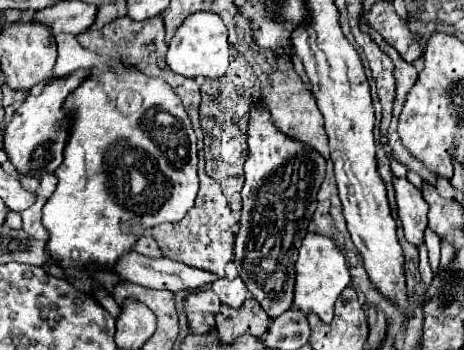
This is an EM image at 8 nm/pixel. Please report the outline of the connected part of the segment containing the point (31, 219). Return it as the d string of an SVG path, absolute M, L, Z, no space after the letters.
M38 197L36 203L22 213L22 219L24 219L24 231L28 235L34 235L36 239L48 241L50 235L48 235L46 227L42 225L42 207L44 207L44 203L46 203L46 199L44 197Z

